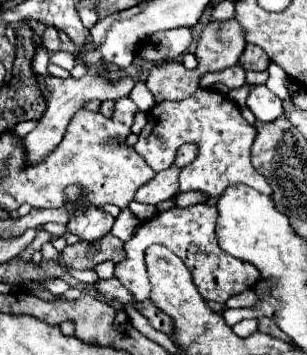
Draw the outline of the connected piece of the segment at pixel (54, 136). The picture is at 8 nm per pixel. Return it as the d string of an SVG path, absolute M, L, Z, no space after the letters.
M90 72L90 74L86 74L84 78L80 78L80 80L74 80L74 78L66 78L66 80L48 78L46 84L48 84L48 90L52 90L52 92L50 92L50 98L52 98L52 100L48 102L48 108L46 108L40 124L24 138L24 140L26 140L24 144L26 144L26 150L28 150L28 156L30 156L28 160L30 160L30 162L32 162L32 160L36 162L36 158L42 160L44 154L48 154L52 148L58 146L60 138L64 136L64 128L68 126L72 114L76 114L80 108L84 108L84 104L86 104L88 100L92 100L92 98L98 98L98 100L118 100L118 98L122 98L122 96L128 96L128 94L132 92L136 80L130 78L130 76L124 76L124 78L118 78L118 80L100 78L98 74L92 74L92 72Z

